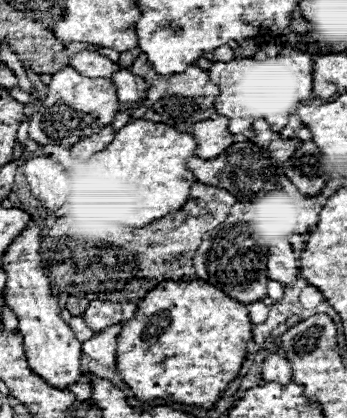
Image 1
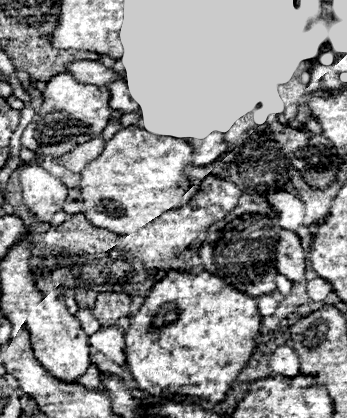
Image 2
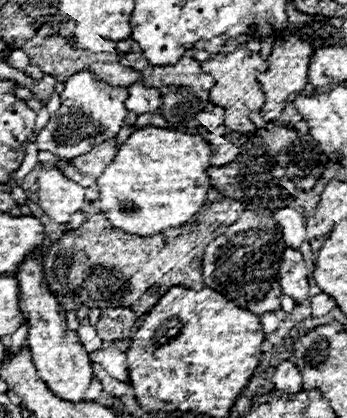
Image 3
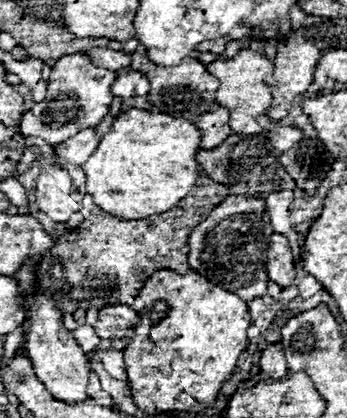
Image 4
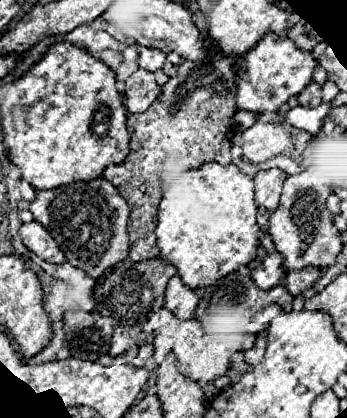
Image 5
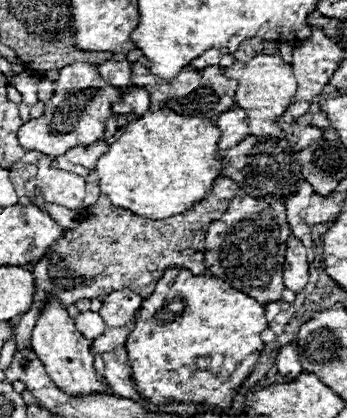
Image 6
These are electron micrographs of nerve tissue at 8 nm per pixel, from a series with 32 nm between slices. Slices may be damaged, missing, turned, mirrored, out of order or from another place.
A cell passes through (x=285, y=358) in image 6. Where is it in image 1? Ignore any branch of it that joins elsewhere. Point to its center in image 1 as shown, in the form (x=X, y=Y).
(x=276, y=369)

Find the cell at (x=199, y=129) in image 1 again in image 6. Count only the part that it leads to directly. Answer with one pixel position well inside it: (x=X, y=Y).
(x=234, y=125)

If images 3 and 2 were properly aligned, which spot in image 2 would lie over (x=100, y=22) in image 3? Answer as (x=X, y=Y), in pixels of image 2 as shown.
(x=102, y=39)

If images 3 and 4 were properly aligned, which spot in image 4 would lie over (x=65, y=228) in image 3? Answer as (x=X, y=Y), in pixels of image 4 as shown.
(x=62, y=226)

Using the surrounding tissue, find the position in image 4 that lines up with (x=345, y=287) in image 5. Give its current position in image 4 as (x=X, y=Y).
(x=87, y=24)

